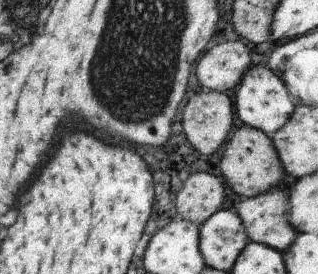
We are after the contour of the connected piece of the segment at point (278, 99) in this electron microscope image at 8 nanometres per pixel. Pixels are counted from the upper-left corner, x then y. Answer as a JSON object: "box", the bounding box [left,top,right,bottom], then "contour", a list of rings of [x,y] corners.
{"box":[233,65,295,137],"contour":[[[254,65],[245,70],[240,79],[239,85],[233,90],[236,99],[235,108],[237,117],[246,125],[271,137],[288,119],[295,107],[295,102],[291,99],[285,84],[277,75],[263,66]]]}

